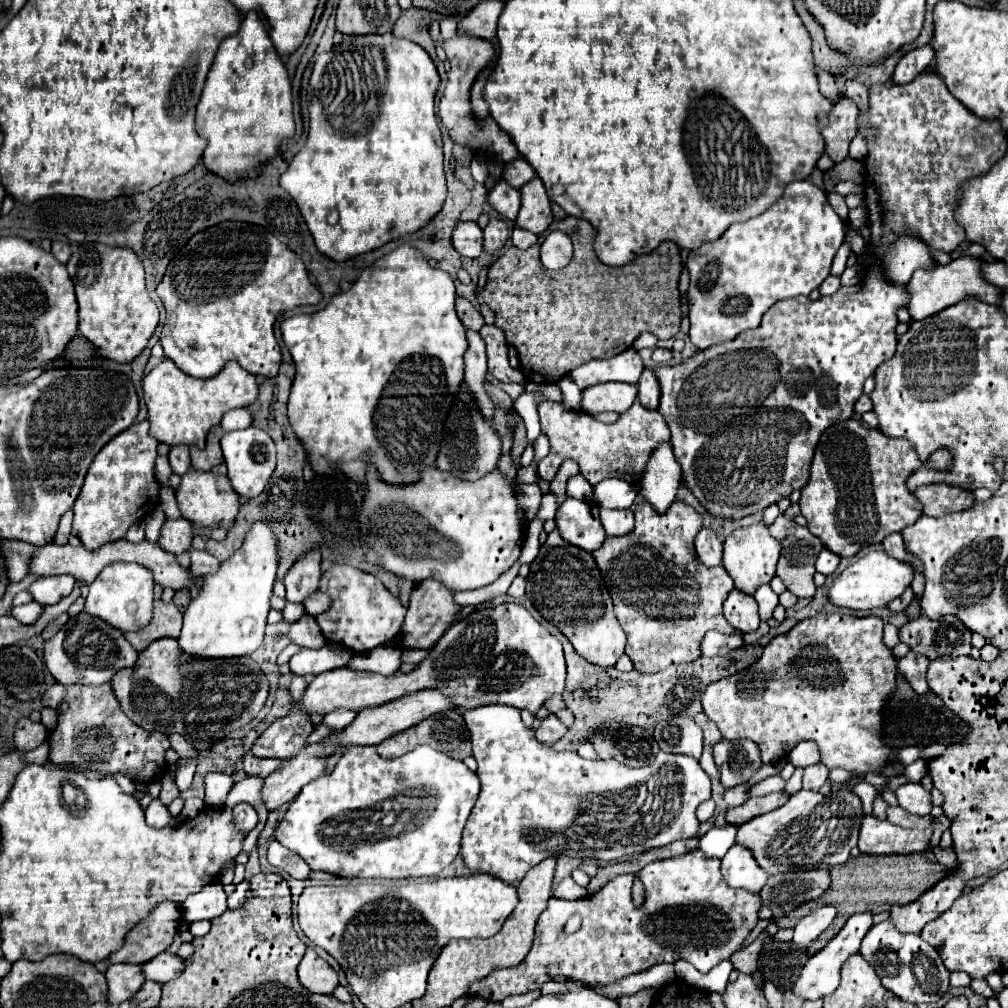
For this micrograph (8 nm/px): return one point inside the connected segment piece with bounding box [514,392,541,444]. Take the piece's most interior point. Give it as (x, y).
(526, 405)

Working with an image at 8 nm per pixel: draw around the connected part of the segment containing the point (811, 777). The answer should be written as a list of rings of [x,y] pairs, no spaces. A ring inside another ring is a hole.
[[[822,762],[804,768],[802,788],[804,788],[804,790],[820,790],[820,786],[826,784],[826,780],[828,780],[828,772],[830,772],[830,770],[828,770]]]

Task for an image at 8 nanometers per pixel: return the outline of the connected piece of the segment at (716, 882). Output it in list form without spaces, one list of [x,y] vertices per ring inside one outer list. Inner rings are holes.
[[[700,850],[686,852],[668,860],[656,860],[644,866],[638,872],[638,878],[644,884],[646,896],[644,904],[636,908],[632,902],[632,874],[622,874],[612,878],[604,888],[600,888],[596,894],[580,898],[580,900],[556,900],[550,898],[548,908],[540,914],[536,922],[536,936],[534,944],[528,952],[528,956],[512,968],[498,968],[492,970],[486,978],[474,982],[468,986],[468,996],[480,996],[488,1002],[502,1002],[506,996],[512,994],[524,994],[530,990],[540,990],[544,982],[566,976],[570,980],[578,980],[586,986],[602,986],[616,982],[628,974],[642,972],[658,962],[676,962],[678,958],[688,960],[696,970],[708,972],[712,970],[720,960],[730,958],[732,952],[740,950],[742,940],[750,934],[750,930],[758,922],[758,910],[762,906],[758,894],[748,894],[748,890],[736,890],[730,888],[722,874],[720,874],[720,860],[716,858],[704,858]],[[572,914],[582,916],[582,926],[574,934],[566,934],[564,926]]]

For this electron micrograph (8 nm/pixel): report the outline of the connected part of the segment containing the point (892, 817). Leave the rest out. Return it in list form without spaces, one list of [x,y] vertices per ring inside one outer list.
[[[888,804],[886,818],[888,818],[888,822],[902,826],[902,828],[926,828],[926,826],[930,826],[932,816],[914,816],[914,814],[908,814],[906,810],[900,810],[900,806]]]

